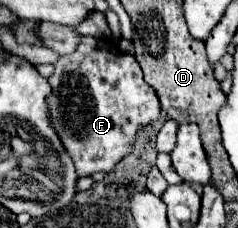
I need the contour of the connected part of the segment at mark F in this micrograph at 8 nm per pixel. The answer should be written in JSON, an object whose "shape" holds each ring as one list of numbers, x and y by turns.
{"shape":[[80,37,80,43,74,53,62,55,54,63,54,73,48,77,52,93,48,95,46,107,50,115,50,123,58,133,66,153,72,157,78,177,88,177,96,171,110,171,116,159,124,157,134,143,134,135,140,127,156,121,160,117,160,103,150,85,142,79,142,69,134,55,128,55,118,49,118,45,110,39,98,37]]}

